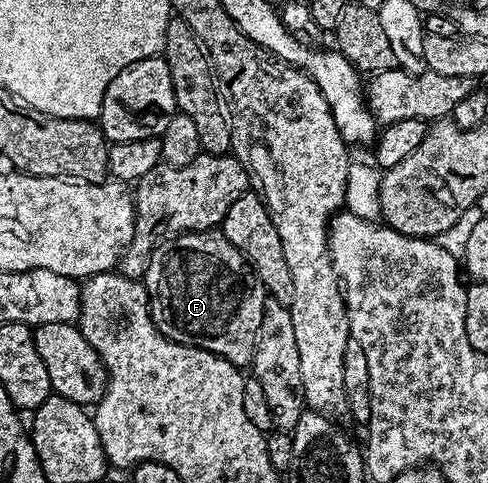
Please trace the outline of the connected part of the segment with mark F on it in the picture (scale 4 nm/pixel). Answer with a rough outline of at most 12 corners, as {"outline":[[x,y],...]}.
{"outline":[[220,230],[158,243],[159,333],[252,364],[267,292]]}

